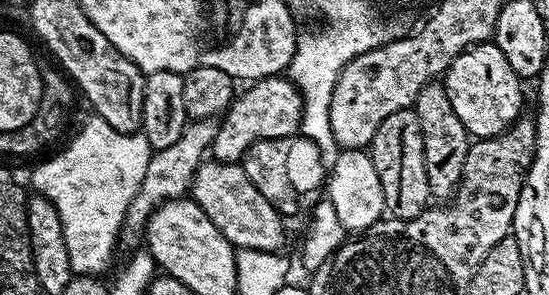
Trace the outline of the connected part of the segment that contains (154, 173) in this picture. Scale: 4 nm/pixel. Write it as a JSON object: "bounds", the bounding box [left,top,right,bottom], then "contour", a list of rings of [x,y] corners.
{"bounds":[124,119,218,236],"contour":[[[212,119],[190,122],[179,137],[179,141],[175,141],[175,145],[171,145],[171,149],[152,152],[146,176],[143,177],[142,184],[139,185],[139,189],[130,203],[129,211],[126,213],[124,226],[127,231],[140,236],[144,232],[149,218],[162,203],[168,203],[171,199],[180,199],[190,190],[195,173],[201,168],[201,164],[206,162],[207,156],[210,154],[217,136],[217,128],[218,124]]]}

